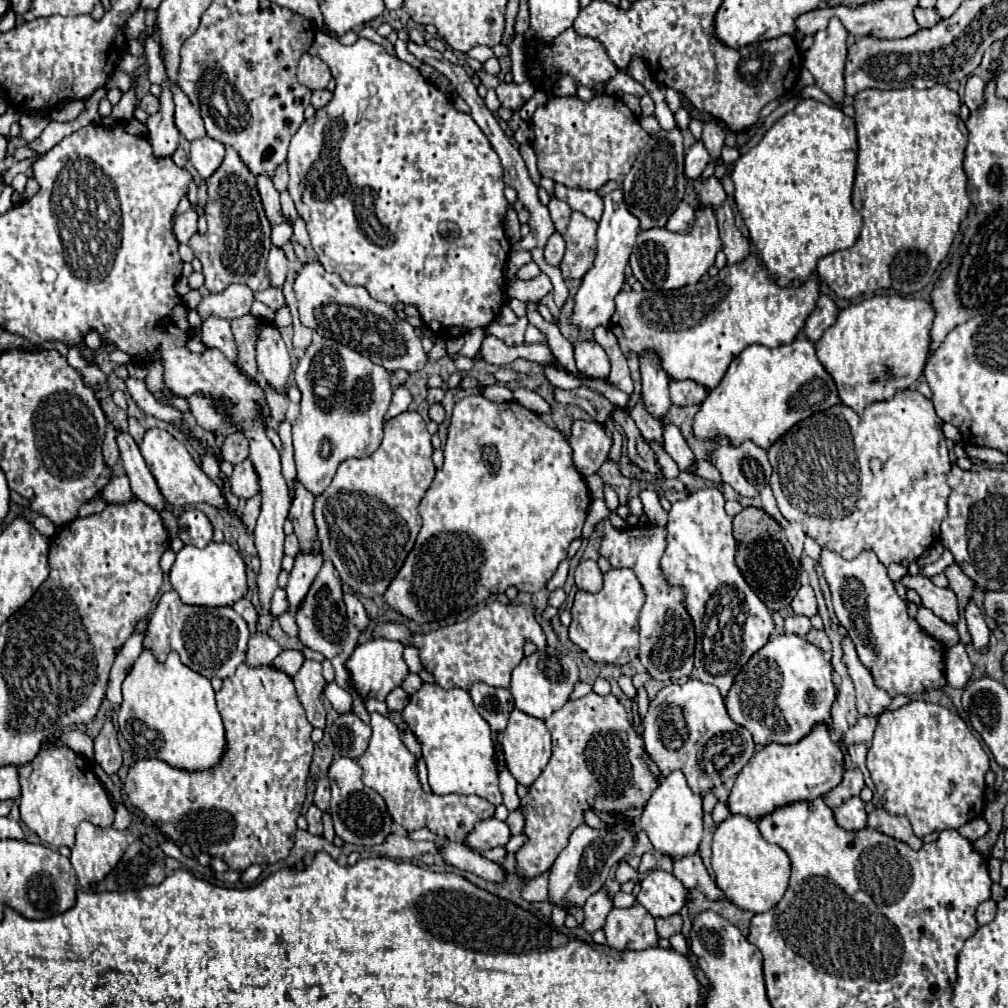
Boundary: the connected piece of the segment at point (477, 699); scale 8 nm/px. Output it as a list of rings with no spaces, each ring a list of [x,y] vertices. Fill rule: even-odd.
[[[473,683],[469,695],[491,729],[495,733],[501,733],[509,721],[509,713],[513,711],[513,697],[509,689],[491,687],[487,683]]]

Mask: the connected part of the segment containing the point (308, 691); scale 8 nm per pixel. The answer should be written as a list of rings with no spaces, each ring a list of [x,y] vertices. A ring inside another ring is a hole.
[[[305,661],[303,667],[299,669],[299,673],[293,677],[295,689],[297,689],[297,697],[303,705],[303,709],[307,711],[307,721],[313,727],[323,729],[325,727],[325,709],[319,701],[323,687],[325,687],[325,679],[321,675],[321,663],[319,661]]]

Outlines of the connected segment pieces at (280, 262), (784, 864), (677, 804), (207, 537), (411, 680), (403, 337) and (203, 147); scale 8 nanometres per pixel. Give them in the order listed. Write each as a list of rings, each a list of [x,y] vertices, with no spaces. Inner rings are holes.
[[[273,247],[271,253],[269,253],[269,259],[267,259],[267,273],[269,273],[271,285],[283,287],[285,275],[287,275],[287,267],[289,267],[289,263],[285,259],[285,253],[279,247]]]
[[[729,815],[715,831],[713,837],[713,857],[711,857],[715,883],[725,893],[725,897],[739,909],[751,913],[765,913],[773,909],[787,891],[789,883],[789,857],[787,853],[767,843],[755,821],[745,815]]]
[[[675,771],[669,777],[665,777],[663,783],[651,793],[651,799],[647,801],[645,809],[641,813],[641,819],[639,819],[639,822],[635,826],[630,826],[629,823],[617,823],[614,817],[607,816],[596,810],[593,810],[596,816],[595,819],[593,818],[595,826],[591,826],[591,809],[584,813],[584,820],[587,825],[594,829],[598,829],[599,822],[602,821],[605,824],[613,823],[624,829],[631,829],[636,833],[643,830],[649,835],[655,851],[667,855],[671,861],[677,861],[677,859],[683,859],[687,855],[697,853],[697,849],[699,849],[699,843],[701,843],[701,837],[703,837],[703,809],[701,809],[701,803],[703,803],[701,795],[695,795],[687,787],[687,781],[683,779],[683,773]]]
[[[189,509],[179,517],[179,537],[185,545],[193,547],[207,547],[213,539],[213,527],[205,513],[199,509]]]
[[[409,673],[405,679],[403,679],[403,683],[401,683],[401,689],[405,691],[405,693],[409,693],[409,695],[413,695],[419,687],[423,685],[423,681],[419,679],[419,675],[415,675],[415,673]]]
[[[309,261],[297,273],[293,289],[299,301],[301,323],[317,331],[321,337],[335,339],[345,347],[355,349],[389,373],[397,369],[413,373],[427,363],[427,353],[421,347],[417,331],[405,319],[399,319],[393,307],[375,301],[365,287],[345,285],[339,275],[327,273],[321,263]]]
[[[205,135],[203,139],[191,141],[189,161],[195,165],[195,169],[203,179],[211,177],[217,171],[223,157],[225,157],[225,147],[221,143],[215,143],[211,137]]]

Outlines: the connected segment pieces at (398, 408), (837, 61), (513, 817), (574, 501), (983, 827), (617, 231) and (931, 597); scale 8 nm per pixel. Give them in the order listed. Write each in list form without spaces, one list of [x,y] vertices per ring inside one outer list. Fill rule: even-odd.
[[[399,385],[399,387],[393,391],[393,401],[391,401],[389,409],[387,409],[385,419],[393,419],[393,417],[397,417],[399,413],[407,411],[409,403],[411,403],[411,393],[409,393],[403,385]]]
[[[839,19],[815,35],[813,47],[805,53],[803,65],[813,73],[815,85],[821,87],[835,103],[843,105],[843,65],[847,57],[847,29]]]
[[[519,809],[510,812],[506,821],[511,829],[512,836],[515,836],[522,832],[524,827],[524,818]]]
[[[481,393],[469,395],[465,399],[461,399],[455,409],[453,409],[453,417],[451,417],[451,425],[449,425],[449,437],[445,443],[445,461],[443,467],[437,469],[433,483],[429,485],[429,489],[425,491],[421,503],[419,503],[419,517],[423,519],[419,537],[415,541],[415,547],[411,549],[411,553],[407,555],[403,567],[399,569],[399,573],[395,575],[395,579],[391,581],[391,585],[387,587],[387,591],[383,593],[383,601],[395,609],[397,613],[401,613],[403,617],[419,623],[419,625],[427,625],[433,621],[441,621],[449,615],[455,615],[459,611],[465,611],[469,607],[475,607],[477,603],[485,601],[491,595],[497,593],[505,593],[507,587],[517,587],[519,591],[527,591],[527,593],[537,593],[541,591],[547,581],[553,577],[559,561],[563,561],[567,557],[567,549],[569,543],[575,537],[581,537],[581,529],[585,523],[585,515],[587,515],[587,507],[591,503],[589,497],[589,489],[583,481],[583,477],[575,471],[573,463],[571,463],[571,447],[567,443],[567,439],[563,437],[561,431],[547,427],[537,413],[525,409],[523,405],[519,405],[517,401],[507,401],[507,403],[493,403],[489,399],[485,399]]]
[[[977,817],[977,819],[973,819],[973,821],[965,823],[965,825],[961,825],[957,831],[959,831],[965,839],[971,839],[971,843],[973,843],[973,841],[977,841],[979,837],[983,837],[983,835],[987,833],[987,829],[989,829],[987,821],[981,819],[981,817]]]
[[[621,189],[607,193],[603,201],[605,201],[605,213],[597,229],[597,257],[593,261],[593,267],[581,279],[581,285],[573,297],[573,313],[569,317],[569,321],[581,331],[593,331],[599,325],[607,327],[607,323],[611,321],[611,315],[615,313],[613,299],[623,289],[625,281],[623,271],[633,251],[635,239],[639,235],[639,221],[631,213],[627,213],[627,207],[623,207]]]
[[[915,575],[915,577],[903,577],[901,583],[913,591],[923,601],[923,607],[931,609],[937,617],[943,621],[955,625],[959,621],[959,609],[957,609],[957,597],[949,587],[935,587],[927,577]]]

